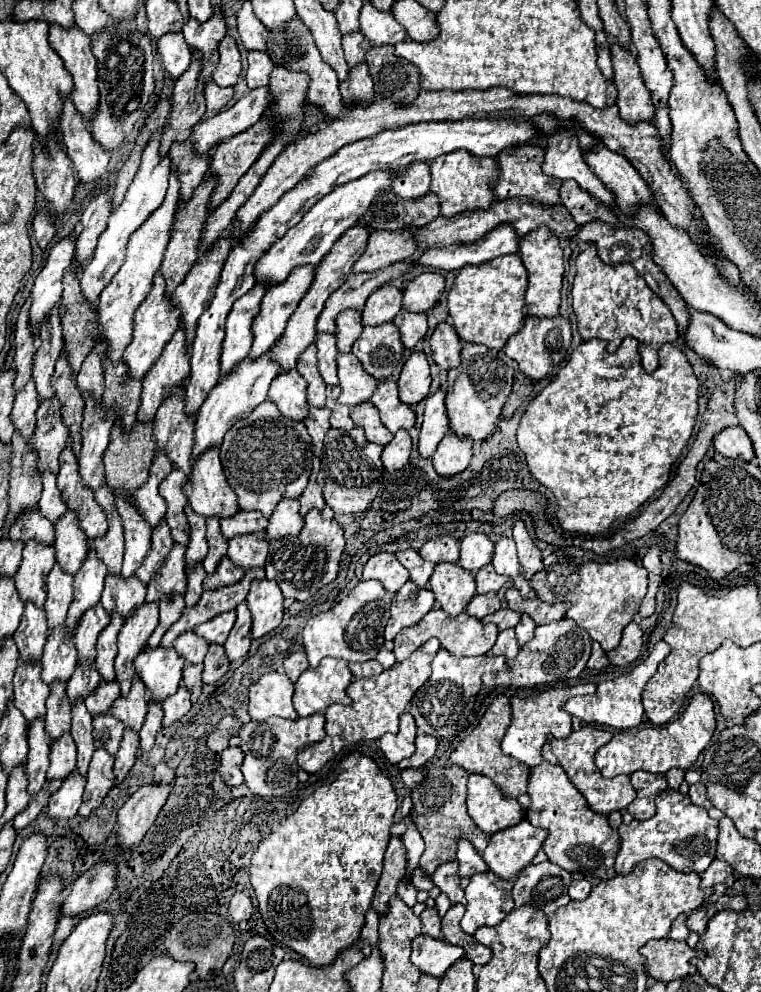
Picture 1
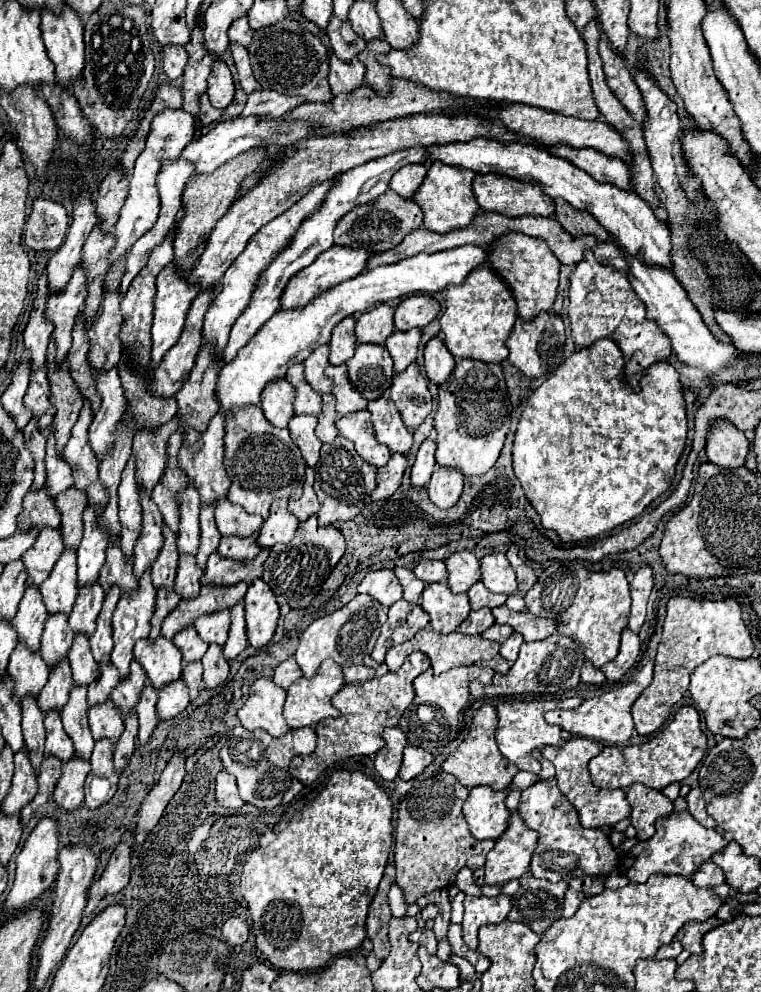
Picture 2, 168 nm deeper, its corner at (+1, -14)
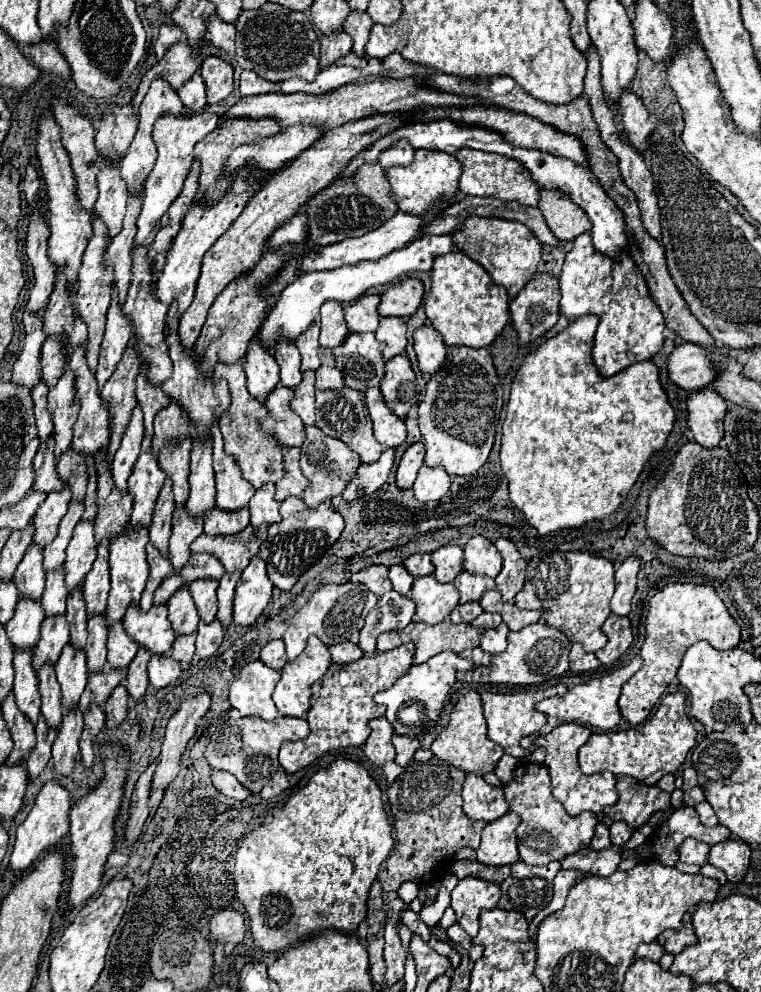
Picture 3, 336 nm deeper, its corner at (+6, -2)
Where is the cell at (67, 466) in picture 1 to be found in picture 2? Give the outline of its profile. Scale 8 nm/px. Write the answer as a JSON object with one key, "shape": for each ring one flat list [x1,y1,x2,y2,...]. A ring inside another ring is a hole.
{"shape":[[84,402,84,408,80,410,78,422,72,428,70,440,62,450,64,460,74,470,74,486,82,488,88,494,88,500,98,506,98,512,102,512,106,502,106,488,98,478,98,458,88,446,88,428,92,422,92,408,90,402]]}

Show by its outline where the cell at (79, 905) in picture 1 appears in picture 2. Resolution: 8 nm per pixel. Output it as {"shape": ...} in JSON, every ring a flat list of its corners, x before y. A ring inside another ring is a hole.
{"shape":[[122,840,116,850,112,852,110,856,110,862,104,870,104,874,92,884,90,888,90,896,96,896,96,894,116,894,120,892,128,880,130,880,130,874,132,874,132,864,130,864,130,858,132,858,132,842,128,840]]}

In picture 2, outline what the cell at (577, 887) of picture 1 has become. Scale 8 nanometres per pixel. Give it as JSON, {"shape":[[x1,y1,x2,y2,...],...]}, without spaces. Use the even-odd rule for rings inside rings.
{"shape":[[568,890,568,892,564,894,564,910,562,910,562,916,564,916,564,918,574,916,582,900,584,900,584,892,574,892,574,890]]}

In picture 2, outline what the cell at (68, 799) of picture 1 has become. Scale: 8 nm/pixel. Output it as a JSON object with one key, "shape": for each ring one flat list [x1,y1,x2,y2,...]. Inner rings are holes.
{"shape":[[72,756,68,762,64,762,56,790,52,794,52,798,56,800,58,806,62,806,64,810,72,810,82,804,84,780,86,780,88,772,90,772,90,762,86,762,84,758]]}

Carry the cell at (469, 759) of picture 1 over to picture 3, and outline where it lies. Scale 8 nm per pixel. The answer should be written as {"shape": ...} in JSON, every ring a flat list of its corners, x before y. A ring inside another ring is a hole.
{"shape":[[471,690,455,704,451,720,443,728,443,732,435,738,435,742,431,744,431,752,437,758,447,760,449,764,453,764,455,768,459,768,463,772,473,772,473,774,485,776,495,770,497,762,503,756,503,748,487,738,487,726,485,726,485,718,483,718,483,704,481,704,479,692]]}

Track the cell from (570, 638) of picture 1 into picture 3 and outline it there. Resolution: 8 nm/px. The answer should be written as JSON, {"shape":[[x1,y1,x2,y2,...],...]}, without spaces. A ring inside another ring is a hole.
{"shape":[[531,624,519,632,509,632,509,644,501,654,495,654,491,658,489,666,477,666,475,668,475,682,481,684,545,684,551,678,561,676,569,670,569,650,571,642,555,628,549,628,547,624]]}

